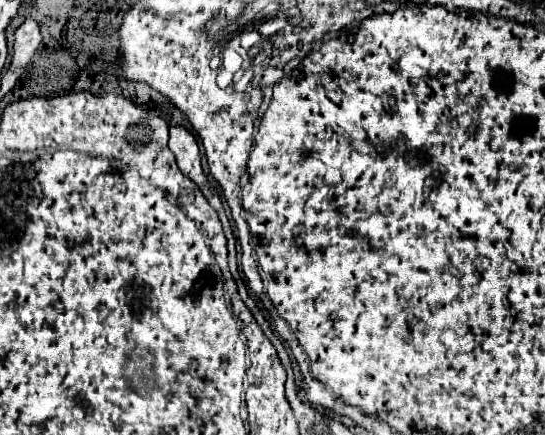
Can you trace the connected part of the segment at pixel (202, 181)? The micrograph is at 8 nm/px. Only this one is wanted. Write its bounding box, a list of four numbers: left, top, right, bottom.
[169,126,225,218]

